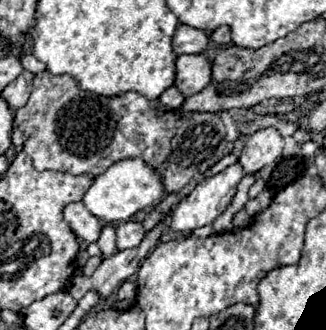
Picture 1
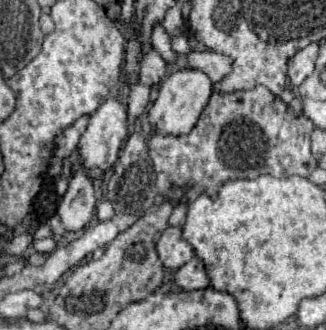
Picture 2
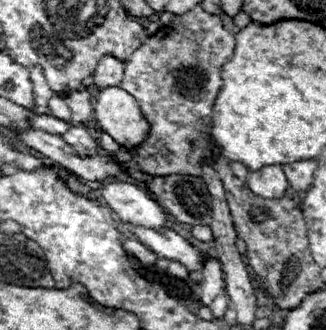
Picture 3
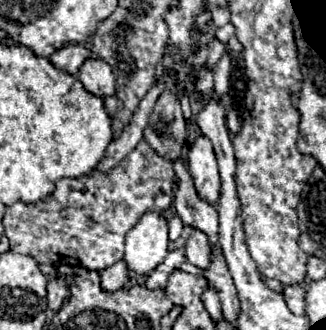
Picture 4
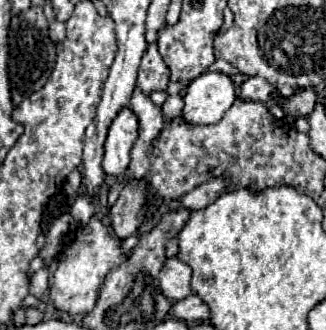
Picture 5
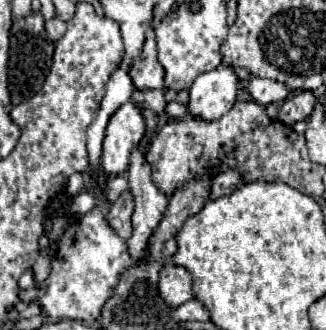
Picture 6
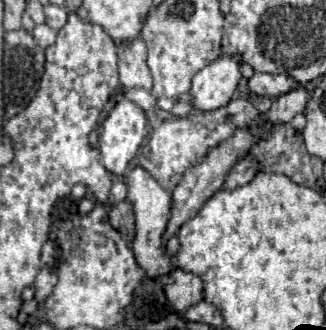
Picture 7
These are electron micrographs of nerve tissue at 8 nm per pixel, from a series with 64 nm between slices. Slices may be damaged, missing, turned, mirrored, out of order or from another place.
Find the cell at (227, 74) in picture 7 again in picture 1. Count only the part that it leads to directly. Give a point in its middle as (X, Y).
(129, 184)

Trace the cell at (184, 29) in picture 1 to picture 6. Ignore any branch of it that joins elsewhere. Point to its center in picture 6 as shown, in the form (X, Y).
(194, 310)

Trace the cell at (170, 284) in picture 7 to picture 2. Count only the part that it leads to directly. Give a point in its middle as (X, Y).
(175, 251)

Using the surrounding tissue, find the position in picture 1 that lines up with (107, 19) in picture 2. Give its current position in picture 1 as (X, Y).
(142, 302)

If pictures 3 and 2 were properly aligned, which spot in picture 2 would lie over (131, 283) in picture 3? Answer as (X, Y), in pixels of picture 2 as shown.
(33, 157)

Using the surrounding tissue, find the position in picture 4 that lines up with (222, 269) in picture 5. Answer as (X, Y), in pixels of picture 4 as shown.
(58, 103)

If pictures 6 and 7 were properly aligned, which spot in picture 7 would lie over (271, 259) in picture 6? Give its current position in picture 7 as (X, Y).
(277, 252)

